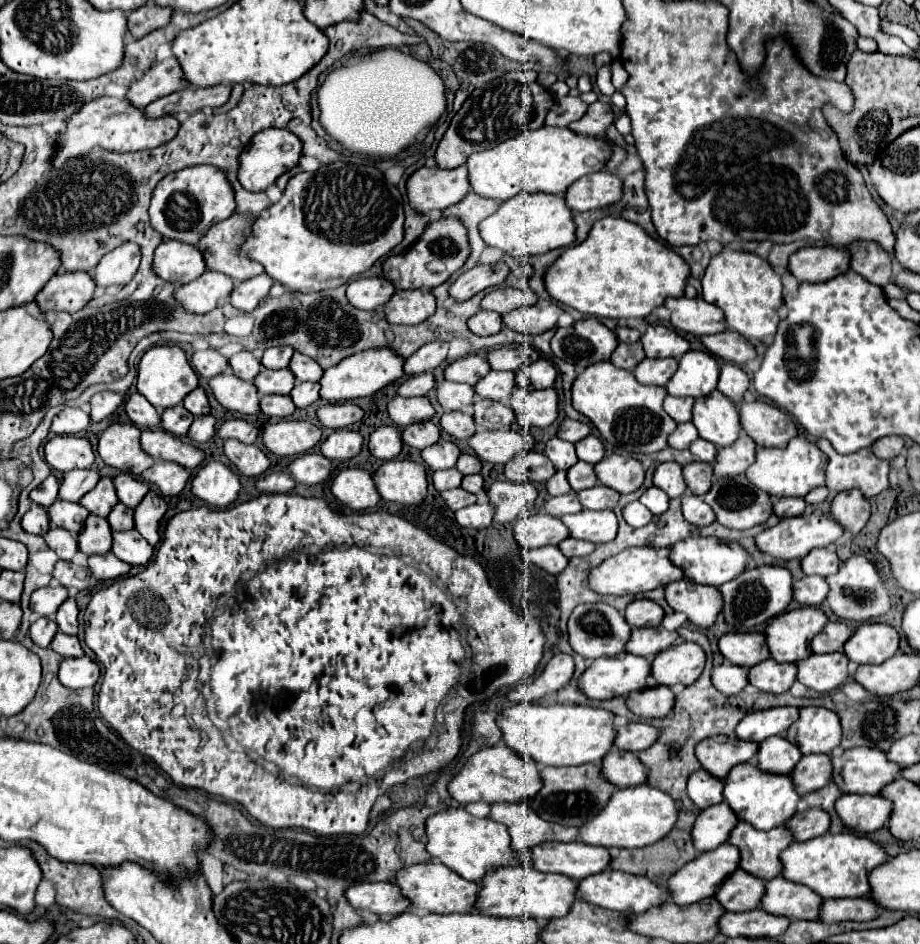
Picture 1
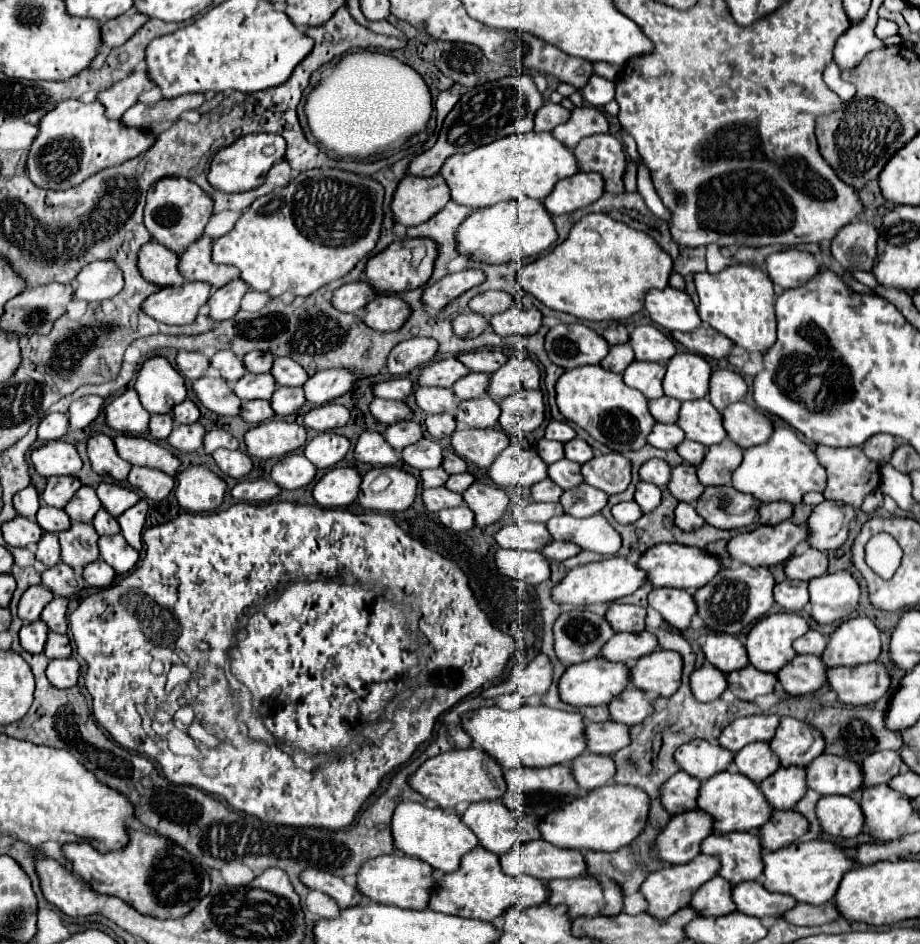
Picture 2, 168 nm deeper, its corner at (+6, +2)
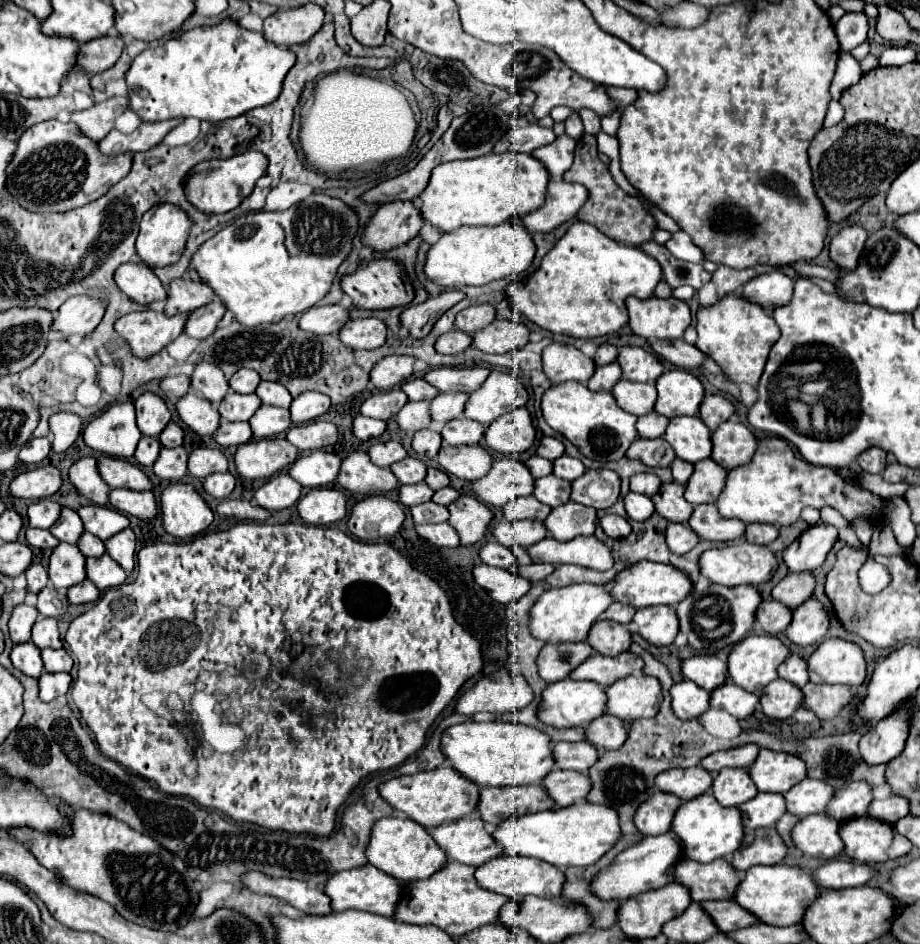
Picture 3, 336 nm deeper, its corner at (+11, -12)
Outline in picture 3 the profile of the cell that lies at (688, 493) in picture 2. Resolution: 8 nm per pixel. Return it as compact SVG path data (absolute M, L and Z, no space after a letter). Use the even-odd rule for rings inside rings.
M671 482L671 484L663 484L661 490L651 498L655 504L655 510L665 516L669 522L687 522L693 506L685 500L685 486Z

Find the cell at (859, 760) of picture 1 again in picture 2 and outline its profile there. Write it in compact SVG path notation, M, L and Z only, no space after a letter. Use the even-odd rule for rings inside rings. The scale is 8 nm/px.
M830 754L818 756L806 766L806 786L822 796L854 794L862 784L862 770L848 758Z

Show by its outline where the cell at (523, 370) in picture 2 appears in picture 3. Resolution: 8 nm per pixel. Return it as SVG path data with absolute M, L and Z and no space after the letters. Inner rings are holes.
M491 370L485 384L469 396L465 416L489 426L501 414L525 406L529 394L519 378L505 370Z

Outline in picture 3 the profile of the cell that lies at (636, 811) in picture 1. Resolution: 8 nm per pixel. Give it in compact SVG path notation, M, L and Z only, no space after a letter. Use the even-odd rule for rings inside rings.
M577 802L567 808L555 808L505 820L505 824L493 830L493 838L499 846L503 846L507 854L513 856L533 856L559 868L589 866L595 864L619 842L621 826L615 808L591 802Z

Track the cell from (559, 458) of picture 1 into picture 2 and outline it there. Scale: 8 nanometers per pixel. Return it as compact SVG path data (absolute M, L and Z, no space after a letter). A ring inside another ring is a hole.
M542 438L542 440L538 442L536 450L538 450L540 458L542 458L546 464L554 464L554 462L558 462L558 460L564 458L564 446L562 446L560 442L554 442L554 440Z

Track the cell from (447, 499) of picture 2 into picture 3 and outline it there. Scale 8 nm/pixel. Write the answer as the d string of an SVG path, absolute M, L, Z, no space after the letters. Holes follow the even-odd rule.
M433 500L425 502L425 504L419 504L419 506L413 506L411 514L413 514L415 524L429 524L429 522L435 524L435 522L449 520L449 510L441 504L435 504Z

